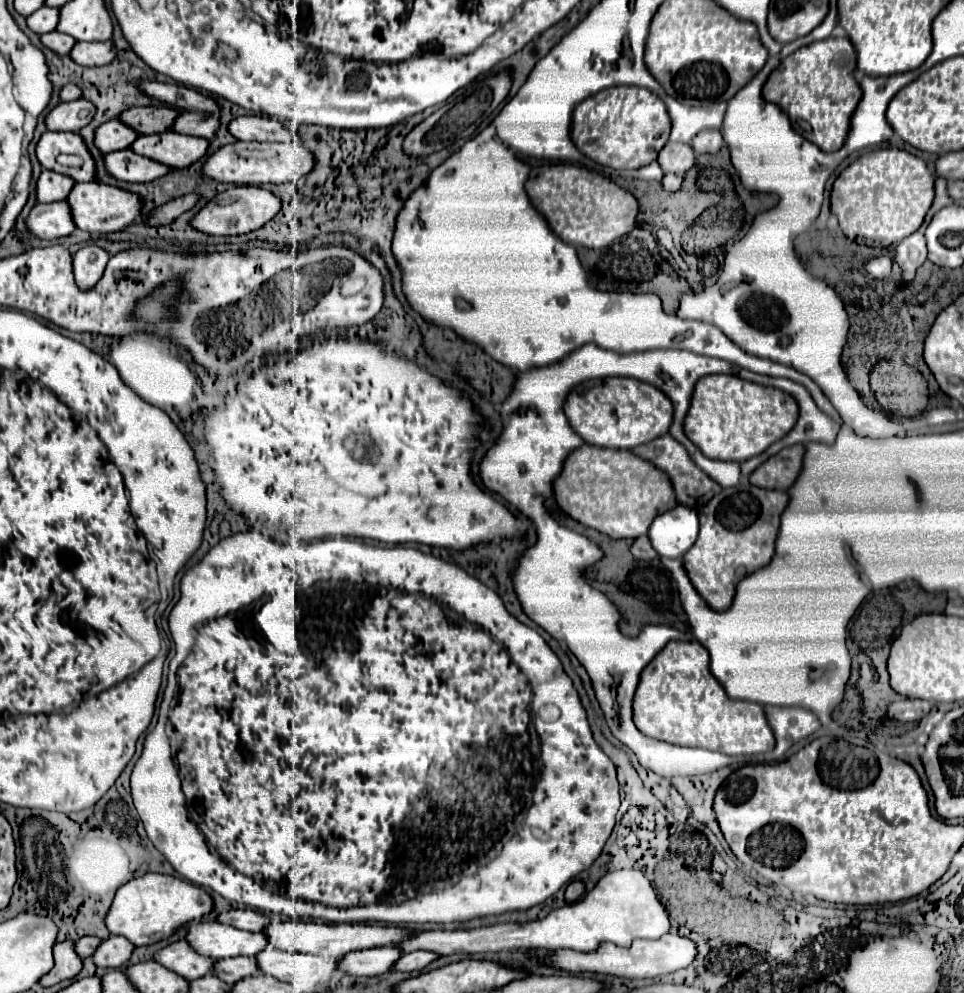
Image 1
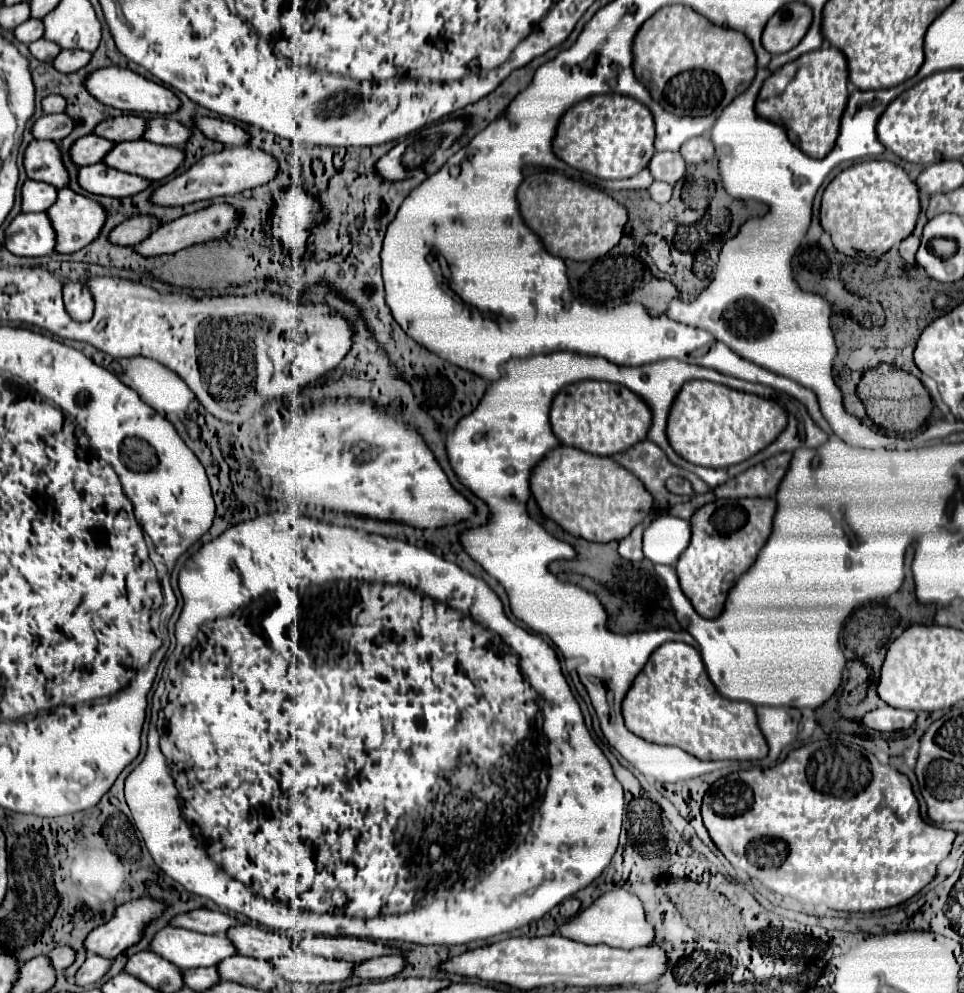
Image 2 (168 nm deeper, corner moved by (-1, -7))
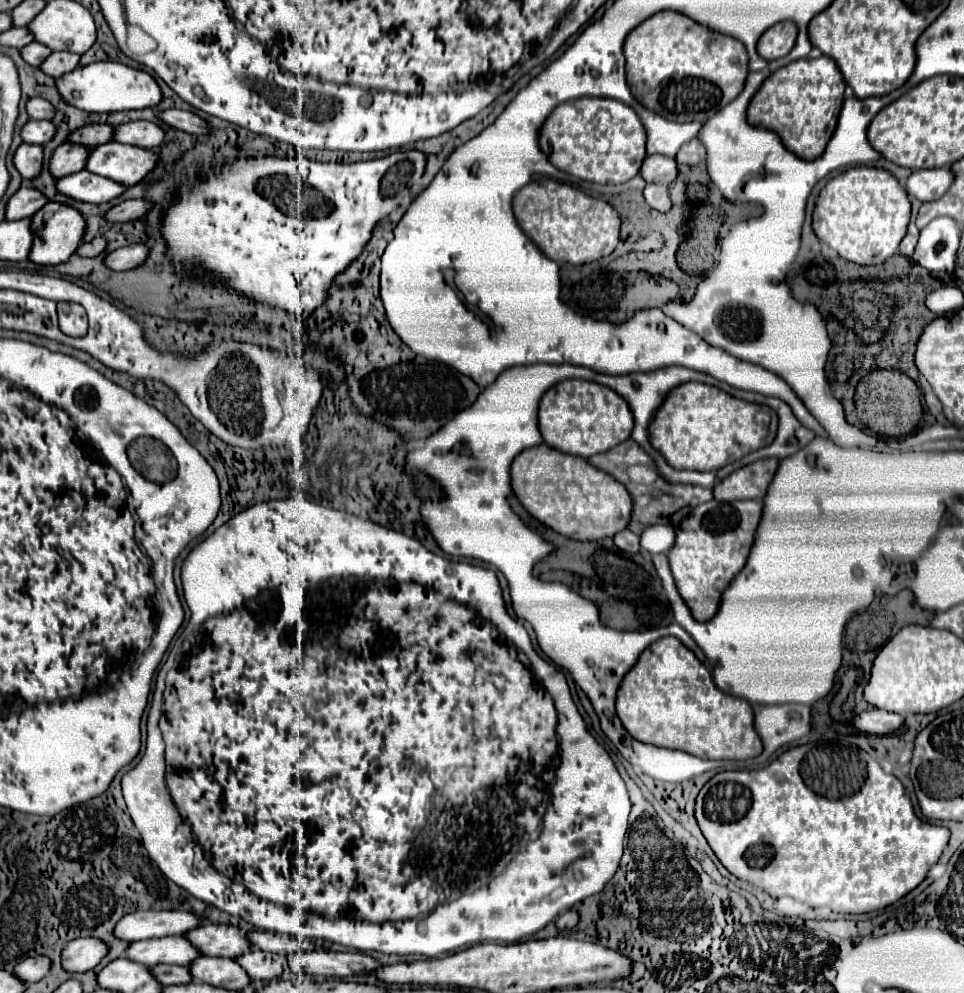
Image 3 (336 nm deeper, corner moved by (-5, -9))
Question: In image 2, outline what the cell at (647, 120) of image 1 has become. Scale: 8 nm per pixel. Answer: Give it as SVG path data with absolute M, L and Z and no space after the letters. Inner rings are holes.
M595 95L579 101L561 117L553 149L571 167L599 179L629 179L643 171L655 153L655 121L647 105L633 97Z

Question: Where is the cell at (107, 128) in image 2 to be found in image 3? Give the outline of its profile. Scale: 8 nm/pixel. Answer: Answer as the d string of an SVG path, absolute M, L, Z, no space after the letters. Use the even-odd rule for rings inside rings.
M87 125L87 127L79 127L79 131L71 131L71 135L67 135L67 141L85 147L97 147L109 143L111 137L113 137L111 125Z

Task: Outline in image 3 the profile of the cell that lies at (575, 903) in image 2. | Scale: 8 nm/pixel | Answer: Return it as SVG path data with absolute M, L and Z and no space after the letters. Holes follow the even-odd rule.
M569 909L569 911L565 911L563 915L559 915L559 917L557 917L555 925L557 925L557 929L559 929L559 931L563 931L563 929L573 929L573 927L577 925L577 921L579 921L577 911Z

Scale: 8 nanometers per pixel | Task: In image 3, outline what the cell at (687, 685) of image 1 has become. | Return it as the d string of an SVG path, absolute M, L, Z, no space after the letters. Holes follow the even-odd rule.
M675 637L657 639L643 651L635 667L627 671L617 691L617 715L627 733L641 741L659 747L679 749L701 759L751 759L763 751L761 739L753 729L753 709L745 699L723 693L711 679L709 669L695 657L693 651L683 647Z

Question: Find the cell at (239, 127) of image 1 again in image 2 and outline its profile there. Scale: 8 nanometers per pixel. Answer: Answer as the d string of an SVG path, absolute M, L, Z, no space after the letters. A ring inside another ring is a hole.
M197 117L197 127L213 141L219 141L223 145L247 145L251 141L249 133L229 121L211 119L211 117Z

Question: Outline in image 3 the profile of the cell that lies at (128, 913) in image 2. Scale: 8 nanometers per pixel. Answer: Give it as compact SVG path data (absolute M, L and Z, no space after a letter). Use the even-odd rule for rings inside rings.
M75 939L61 951L61 967L69 973L85 973L93 969L107 953L107 947L99 939Z

